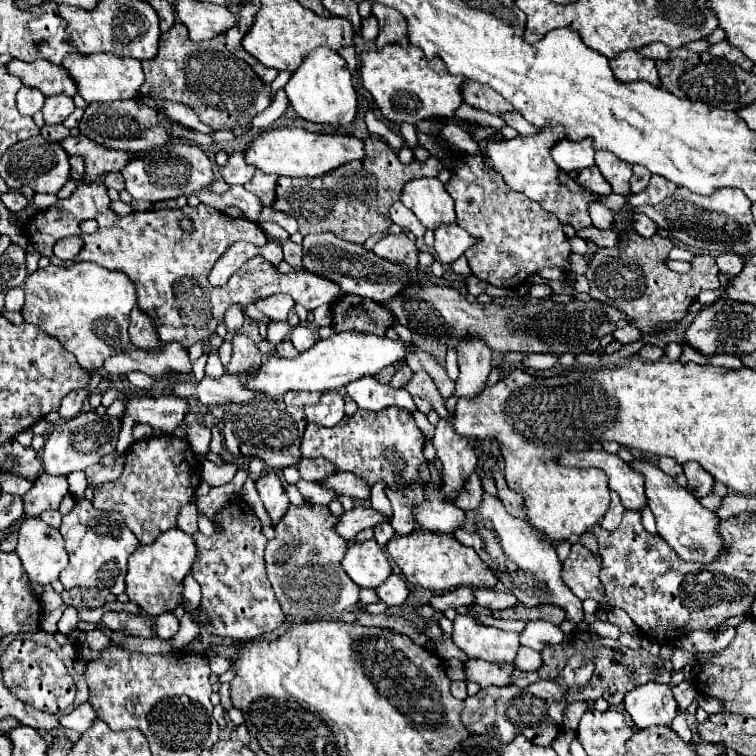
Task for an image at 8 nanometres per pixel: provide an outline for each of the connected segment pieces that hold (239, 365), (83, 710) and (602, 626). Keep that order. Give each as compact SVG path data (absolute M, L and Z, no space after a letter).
M234 335L232 343L234 343L234 353L232 353L232 361L226 365L228 373L240 375L240 373L248 371L250 367L260 365L262 353L258 351L256 343L250 337L246 337L246 335Z
M84 703L84 705L76 707L72 713L62 715L60 717L60 725L66 727L66 729L74 729L78 733L84 733L92 725L94 717L96 717L96 713L92 711L92 707L88 703Z
M596 621L590 625L590 631L600 635L600 637L610 637L610 639L618 639L620 637L620 629L608 621Z

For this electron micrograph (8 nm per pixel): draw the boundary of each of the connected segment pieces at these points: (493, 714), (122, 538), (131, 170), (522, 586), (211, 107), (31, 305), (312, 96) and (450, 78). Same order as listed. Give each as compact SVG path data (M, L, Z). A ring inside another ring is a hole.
M574 655L568 659L564 671L554 679L536 681L526 689L514 685L506 687L486 687L474 697L466 697L466 707L462 711L462 723L472 735L490 735L502 743L510 743L516 735L524 735L534 745L550 745L562 727L562 713L568 705L566 693L574 687L588 685L594 673L594 663L588 657Z
M84 498L75 503L66 517L62 517L60 533L64 537L64 545L70 555L68 567L60 573L60 583L64 585L64 589L94 587L94 589L108 589L114 595L124 593L126 561L136 551L138 539L126 527L126 523L118 513L98 511Z
M168 141L158 149L150 149L142 155L136 155L120 173L124 177L126 191L134 199L144 199L148 203L176 199L180 195L188 197L192 193L206 189L216 179L212 171L212 163L206 157L206 153L198 145L188 141Z
M484 493L482 505L476 511L466 511L466 523L454 533L454 537L462 541L462 545L476 549L480 559L496 573L500 583L518 597L522 605L558 605L566 611L566 619L576 623L578 633L588 631L582 601L566 589L566 583L562 581L562 561L558 559L556 547L550 545L542 533L532 529L528 521L512 517L498 497Z
M176 23L170 31L160 35L160 51L154 59L144 61L144 83L140 89L142 97L178 101L194 109L202 123L212 129L232 131L240 125L248 125L260 111L272 103L272 87L260 81L252 67L232 55L226 49L224 35L210 41L192 41L188 29Z
M92 261L74 263L70 267L48 265L46 269L28 275L24 291L24 321L38 325L48 335L54 335L70 353L76 355L84 369L98 371L106 359L130 347L128 325L130 311L136 307L136 289L124 273L106 269Z
M326 47L314 49L314 53L310 53L310 57L306 57L302 65L292 73L284 89L294 111L306 121L348 125L356 115L358 97L352 83L352 75L348 71L346 61L332 49Z
M386 45L380 51L362 51L360 55L362 87L372 95L378 111L390 123L418 123L430 117L452 117L454 109L462 103L460 87L462 77L450 75L444 63L434 57L426 59L422 49L408 45Z

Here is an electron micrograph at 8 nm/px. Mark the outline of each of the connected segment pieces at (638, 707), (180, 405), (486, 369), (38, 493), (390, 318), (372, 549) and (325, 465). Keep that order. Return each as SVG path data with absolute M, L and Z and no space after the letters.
M654 681L626 693L624 707L638 729L646 729L648 725L670 725L678 711L670 685Z
M130 397L126 403L126 415L122 417L122 431L116 451L124 453L132 445L132 425L148 423L154 431L172 433L184 419L188 409L186 399L178 397Z
M478 339L462 341L458 347L458 367L460 375L456 379L456 399L474 399L482 389L486 389L488 375L492 371L490 365L492 351Z
M42 473L34 481L32 489L22 497L26 517L40 517L44 511L58 509L66 491L68 491L66 477L56 477L56 475Z
M342 295L338 301L332 303L334 333L360 331L382 337L390 327L394 327L394 323L396 319L392 311L378 301L370 301L358 295Z
M374 539L364 543L354 543L346 551L342 559L342 567L356 585L372 587L372 589L382 585L392 575L386 553Z
M302 457L302 461L298 461L296 469L300 471L300 477L306 481L322 481L330 473L334 473L334 465L330 465L330 461L324 461L320 457L318 459Z

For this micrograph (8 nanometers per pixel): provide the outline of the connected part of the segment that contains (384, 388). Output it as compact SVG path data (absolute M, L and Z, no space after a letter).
M362 377L362 381L354 381L346 385L346 391L356 401L356 405L364 411L380 411L388 405L404 407L410 413L416 411L416 405L410 393L406 393L406 389L392 389L390 385L382 385L372 377Z

